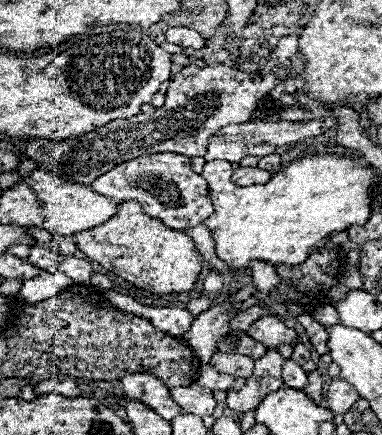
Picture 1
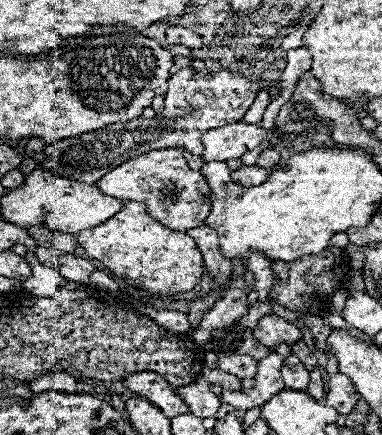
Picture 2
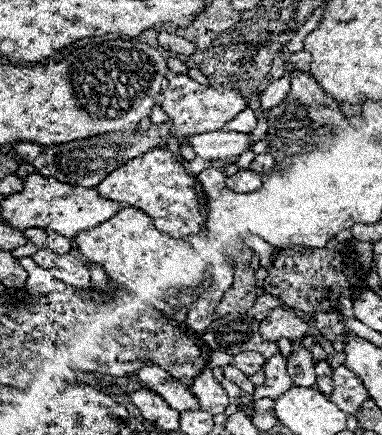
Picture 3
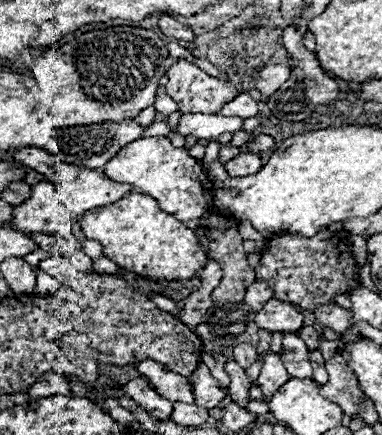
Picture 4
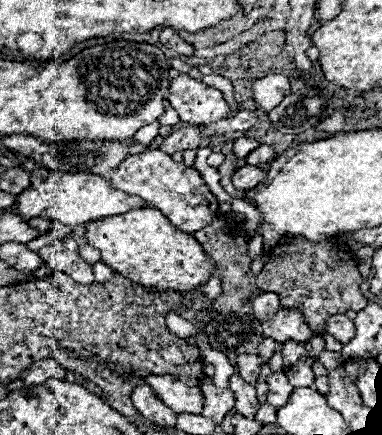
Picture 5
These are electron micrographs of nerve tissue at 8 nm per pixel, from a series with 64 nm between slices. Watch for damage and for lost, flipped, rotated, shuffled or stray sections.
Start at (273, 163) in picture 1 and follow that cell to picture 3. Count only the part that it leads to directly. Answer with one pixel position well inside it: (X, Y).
(264, 162)

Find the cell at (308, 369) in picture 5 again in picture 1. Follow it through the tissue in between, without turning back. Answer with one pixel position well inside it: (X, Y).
(295, 378)

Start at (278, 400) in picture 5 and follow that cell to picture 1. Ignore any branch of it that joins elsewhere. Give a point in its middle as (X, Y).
(267, 379)

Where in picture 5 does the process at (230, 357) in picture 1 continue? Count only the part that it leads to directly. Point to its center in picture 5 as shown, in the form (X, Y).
(249, 366)

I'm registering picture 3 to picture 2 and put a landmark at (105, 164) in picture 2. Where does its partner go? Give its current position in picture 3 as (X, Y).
(100, 168)

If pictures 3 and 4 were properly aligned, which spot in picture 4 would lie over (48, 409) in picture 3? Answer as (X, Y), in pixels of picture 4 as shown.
(47, 427)

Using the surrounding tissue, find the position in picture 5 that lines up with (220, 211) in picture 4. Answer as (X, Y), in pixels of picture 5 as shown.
(223, 223)

